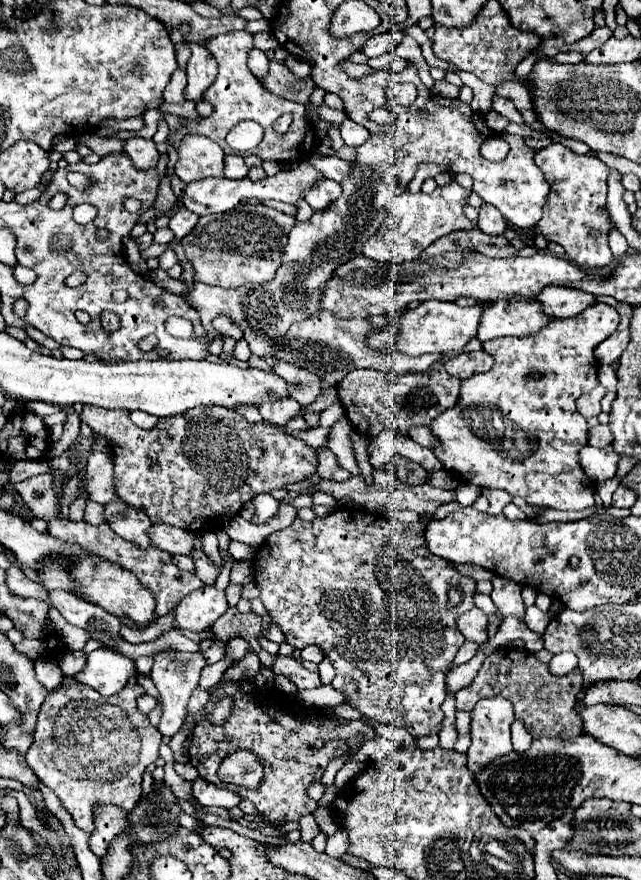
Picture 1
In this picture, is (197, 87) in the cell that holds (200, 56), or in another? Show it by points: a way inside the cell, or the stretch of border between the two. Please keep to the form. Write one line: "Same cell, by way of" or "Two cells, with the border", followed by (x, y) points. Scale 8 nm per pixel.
Same cell, by way of (202, 72)

